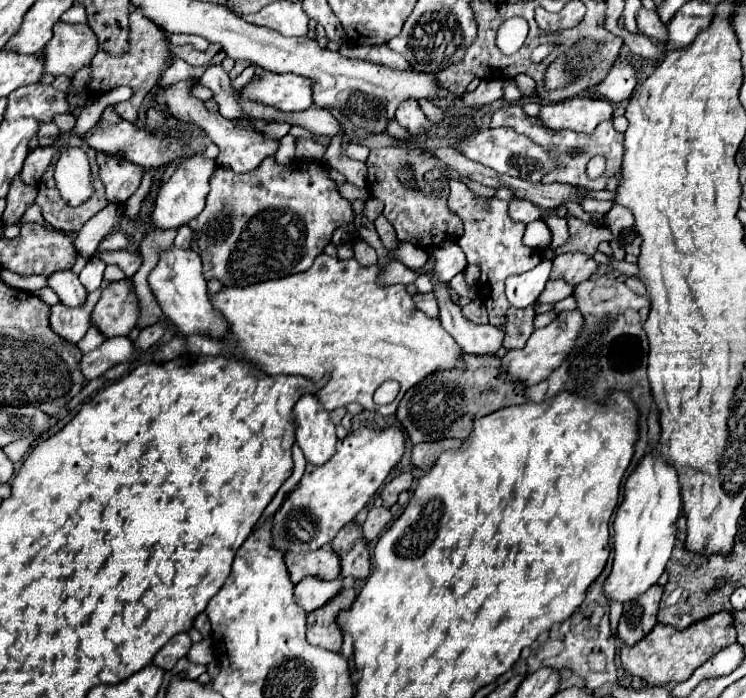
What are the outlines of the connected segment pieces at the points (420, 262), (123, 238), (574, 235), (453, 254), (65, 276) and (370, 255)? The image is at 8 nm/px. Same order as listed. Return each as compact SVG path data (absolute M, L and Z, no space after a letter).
M400 242L395 250L398 260L414 270L422 268L426 264L427 255L425 252L425 249L408 242Z
M112 231L112 233L108 233L102 241L100 241L100 245L98 245L98 249L104 253L104 251L122 251L122 249L126 249L130 245L130 241L128 241L128 235L126 235L126 231Z
M568 215L568 233L570 239L556 249L556 255L560 253L568 253L568 251L580 251L586 255L594 255L598 251L598 245L602 241L612 241L614 235L608 227L604 225L594 225L594 223L584 223L582 219Z
M444 243L442 247L436 247L432 251L428 251L428 255L434 255L436 259L436 267L434 267L434 275L440 277L440 281L450 281L454 275L458 275L460 271L466 269L466 259L464 253L460 251L458 243Z
M72 269L66 271L54 271L52 275L48 275L46 285L56 291L56 295L60 297L60 303L70 305L70 307L80 307L86 299L86 289L80 283L78 275Z
M358 241L358 243L354 243L354 259L356 259L362 267L376 265L376 261L378 261L376 251L374 251L366 241Z

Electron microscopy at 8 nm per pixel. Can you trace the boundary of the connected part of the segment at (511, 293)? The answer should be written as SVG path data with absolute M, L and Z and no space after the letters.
M542 259L540 265L536 265L532 271L520 273L520 275L512 275L506 279L506 297L512 303L512 307L524 309L530 307L532 303L536 303L538 295L542 293L548 275L550 275L552 263Z

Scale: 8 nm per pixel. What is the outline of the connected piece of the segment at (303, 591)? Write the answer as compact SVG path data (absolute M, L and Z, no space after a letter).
M302 579L294 589L294 601L306 611L316 611L324 607L330 599L334 599L342 591L342 579L320 581L320 579Z

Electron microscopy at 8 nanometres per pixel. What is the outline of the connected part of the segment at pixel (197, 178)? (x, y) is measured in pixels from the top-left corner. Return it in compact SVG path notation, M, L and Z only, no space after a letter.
M194 153L188 159L184 159L176 171L172 173L172 177L162 183L160 193L156 197L156 209L152 215L152 221L158 229L170 229L170 227L182 227L186 225L190 219L194 219L196 215L200 215L200 211L204 209L204 199L208 195L208 181L212 177L212 171L216 169L214 159L204 157L204 153Z

